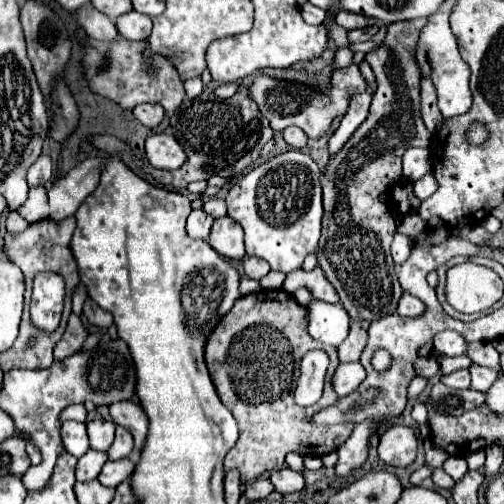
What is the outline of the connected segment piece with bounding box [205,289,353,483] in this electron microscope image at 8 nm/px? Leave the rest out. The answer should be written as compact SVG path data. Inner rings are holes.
M263 289L259 293L239 297L235 301L233 309L229 311L229 315L225 315L219 321L219 325L213 329L213 333L209 335L207 347L205 347L205 361L211 371L211 379L217 387L217 393L219 393L223 405L233 413L233 417L239 423L239 439L225 457L225 471L239 469L241 483L249 483L249 479L255 479L265 471L283 467L287 451L297 451L301 455L311 455L311 457L323 457L325 453L335 451L351 435L353 423L337 423L337 425L329 425L329 427L315 427L309 423L311 415L334 404L338 399L332 386L332 377L325 376L322 400L316 407L299 407L293 399L293 387L295 387L295 381L299 375L299 363L301 363L303 355L311 349L323 349L323 347L329 353L331 369L335 371L335 367L339 365L337 349L323 345L309 337L305 309L295 301L295 297L291 293L287 293L283 289L275 289L275 291Z

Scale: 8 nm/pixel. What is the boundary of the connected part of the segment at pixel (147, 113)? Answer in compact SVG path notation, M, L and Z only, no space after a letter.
M141 103L141 105L137 105L135 109L133 109L133 113L135 113L135 117L143 123L143 125L147 125L147 127L157 127L161 121L163 121L163 115L165 115L165 111L163 111L163 107L161 105L157 105L157 103Z

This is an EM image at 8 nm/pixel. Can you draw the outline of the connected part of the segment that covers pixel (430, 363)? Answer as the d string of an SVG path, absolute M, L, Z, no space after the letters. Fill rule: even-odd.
M421 357L415 361L415 371L417 371L417 375L431 379L439 373L439 363L433 361L431 357Z

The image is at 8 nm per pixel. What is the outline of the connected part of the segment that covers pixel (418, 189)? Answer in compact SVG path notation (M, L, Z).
M429 171L429 175L423 175L417 183L413 183L413 189L415 189L415 195L421 201L431 197L435 193L435 175L433 175L433 171Z

